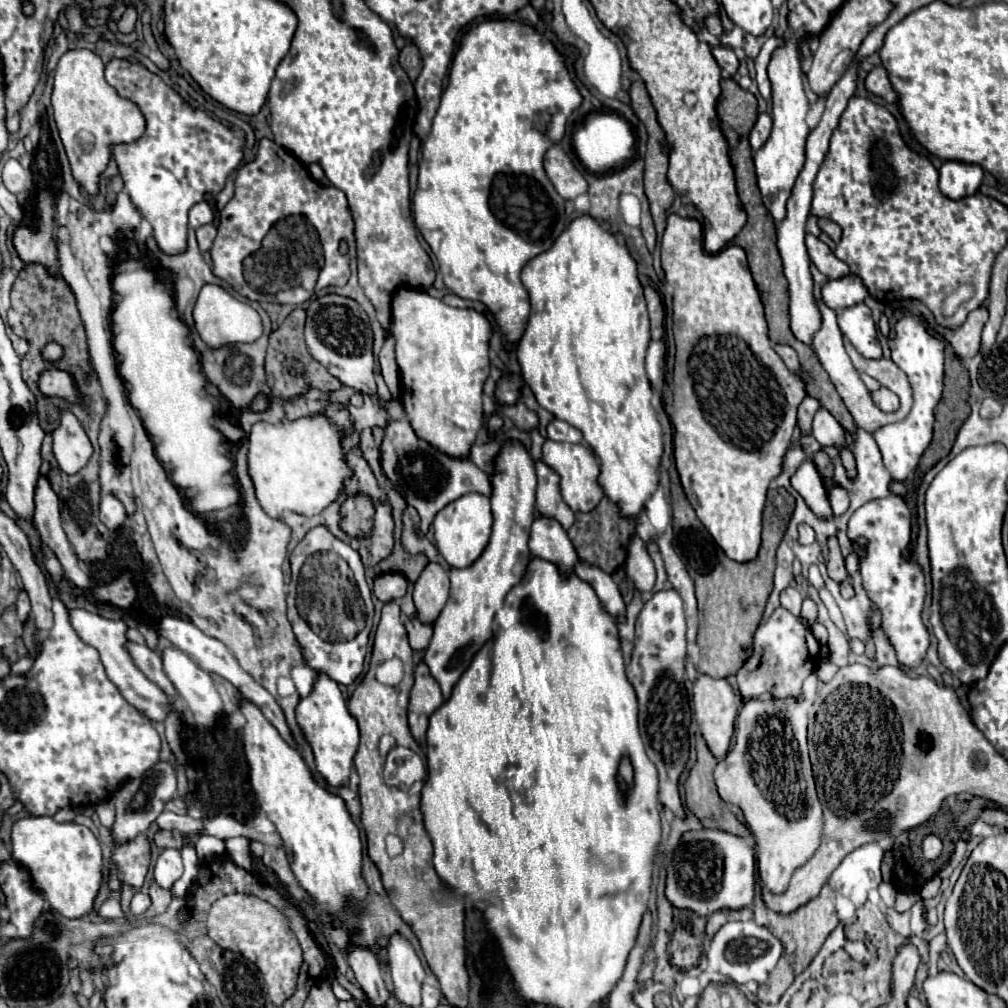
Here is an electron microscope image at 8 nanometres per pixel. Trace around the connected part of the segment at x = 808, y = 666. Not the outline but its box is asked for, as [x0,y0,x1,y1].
[738,606,820,698]

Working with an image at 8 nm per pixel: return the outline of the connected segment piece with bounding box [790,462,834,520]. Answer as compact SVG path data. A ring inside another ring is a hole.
M804 462L796 474L790 478L792 488L806 500L808 508L822 520L830 520L832 514L832 506L828 500L828 492L816 472L816 466L812 462Z

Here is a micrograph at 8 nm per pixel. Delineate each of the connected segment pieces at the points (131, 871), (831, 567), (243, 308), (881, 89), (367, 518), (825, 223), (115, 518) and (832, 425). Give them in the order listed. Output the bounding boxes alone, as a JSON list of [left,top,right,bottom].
[[110,834,152,888],[826,536,848,582],[194,284,262,348],[866,66,898,104],[340,492,376,538],[818,218,842,242],[100,494,126,530],[812,408,846,450]]

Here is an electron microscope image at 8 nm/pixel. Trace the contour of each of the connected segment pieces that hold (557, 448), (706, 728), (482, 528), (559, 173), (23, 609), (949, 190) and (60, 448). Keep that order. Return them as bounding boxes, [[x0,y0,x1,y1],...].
[[542,440,604,512],[694,676,742,760],[434,492,492,568],[544,144,588,200],[16,590,30,622],[940,160,982,200],[54,412,92,474]]

